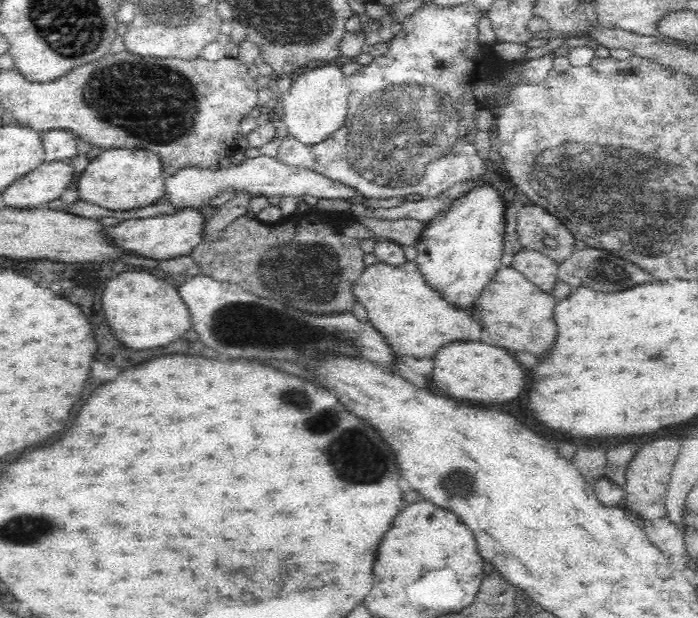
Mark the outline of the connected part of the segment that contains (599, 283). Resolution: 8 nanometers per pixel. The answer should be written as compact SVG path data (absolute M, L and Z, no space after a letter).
M588 246L575 250L566 260L562 261L562 264L557 266L557 278L570 284L572 288L586 285L598 292L624 291L646 284L646 282L654 282L654 278L648 272L628 262L620 254Z

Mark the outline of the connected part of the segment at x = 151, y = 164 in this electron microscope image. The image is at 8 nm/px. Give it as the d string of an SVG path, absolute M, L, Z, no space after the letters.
M104 150L85 168L78 180L78 196L81 200L108 210L138 210L154 206L166 194L163 166L154 152L149 150Z

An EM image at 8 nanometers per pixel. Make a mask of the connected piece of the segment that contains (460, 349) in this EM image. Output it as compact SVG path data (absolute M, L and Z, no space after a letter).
M450 342L436 350L430 382L450 398L500 404L516 398L522 392L524 372L518 362L502 348L482 342Z

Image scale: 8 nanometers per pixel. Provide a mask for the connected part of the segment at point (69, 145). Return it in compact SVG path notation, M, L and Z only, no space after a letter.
M54 129L51 131L40 131L39 135L40 145L42 145L45 153L44 163L69 161L76 156L78 140L72 133Z

